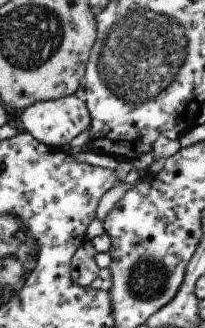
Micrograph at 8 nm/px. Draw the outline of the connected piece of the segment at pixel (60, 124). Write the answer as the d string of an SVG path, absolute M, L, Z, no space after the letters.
M74 94L51 101L39 101L22 109L18 116L18 122L23 125L22 131L27 132L39 143L60 149L63 145L67 145L75 135L88 129L90 125L89 106Z

